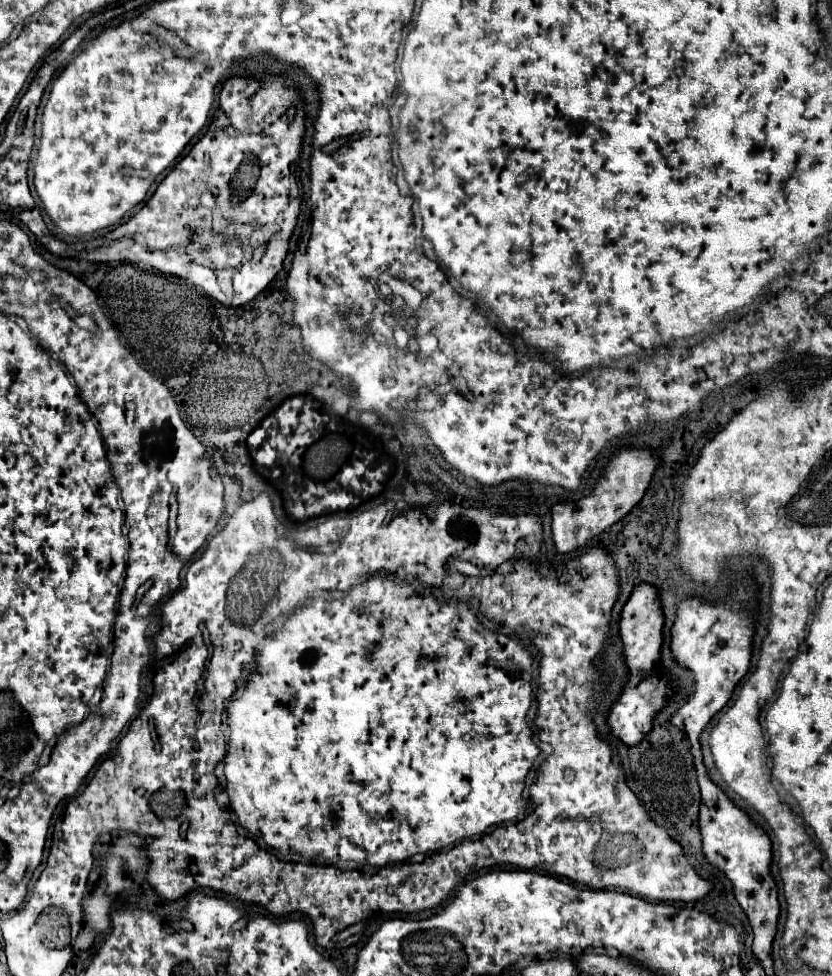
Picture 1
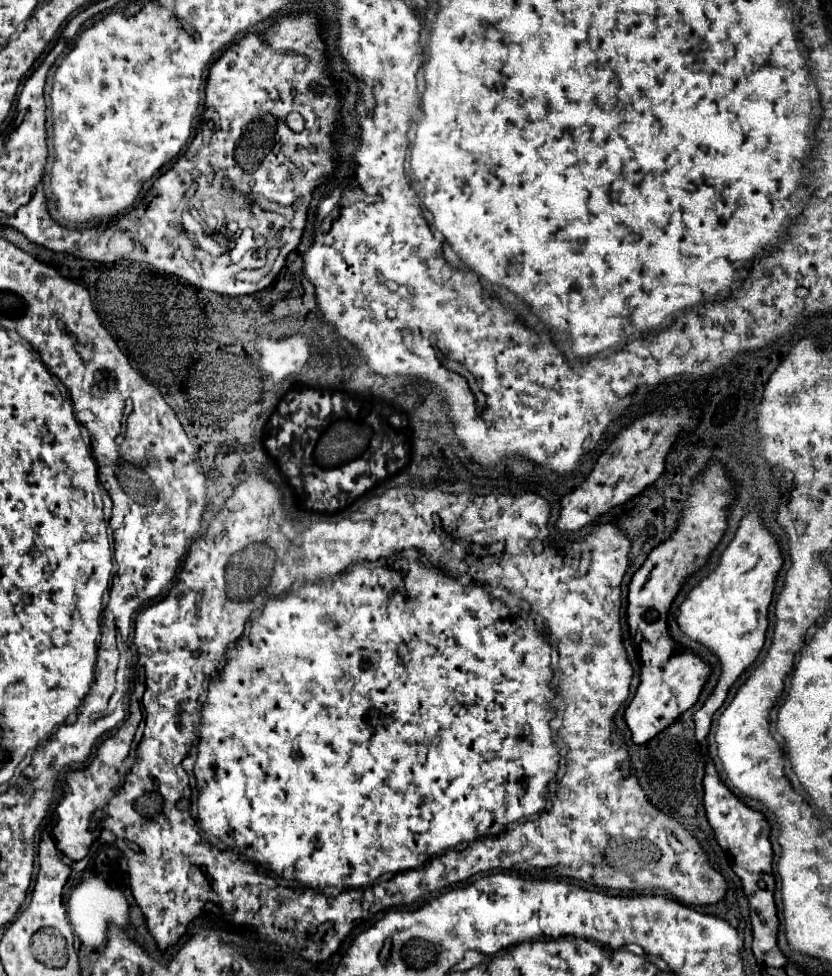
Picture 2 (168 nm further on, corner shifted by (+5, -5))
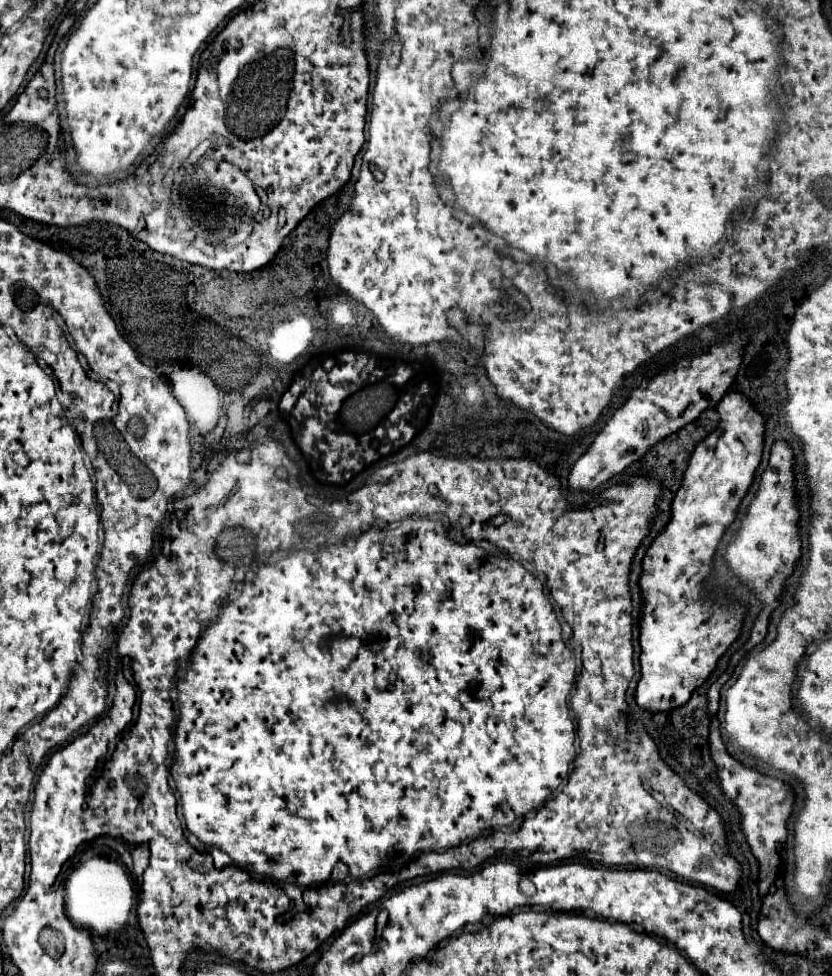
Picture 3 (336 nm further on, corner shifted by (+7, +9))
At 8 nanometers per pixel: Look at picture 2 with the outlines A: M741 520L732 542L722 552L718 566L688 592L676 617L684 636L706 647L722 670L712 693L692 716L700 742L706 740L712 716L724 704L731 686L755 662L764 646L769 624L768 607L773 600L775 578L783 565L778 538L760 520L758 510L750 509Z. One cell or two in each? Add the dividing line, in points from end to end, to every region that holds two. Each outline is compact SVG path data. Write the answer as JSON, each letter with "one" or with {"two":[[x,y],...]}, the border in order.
{"A":"one"}

